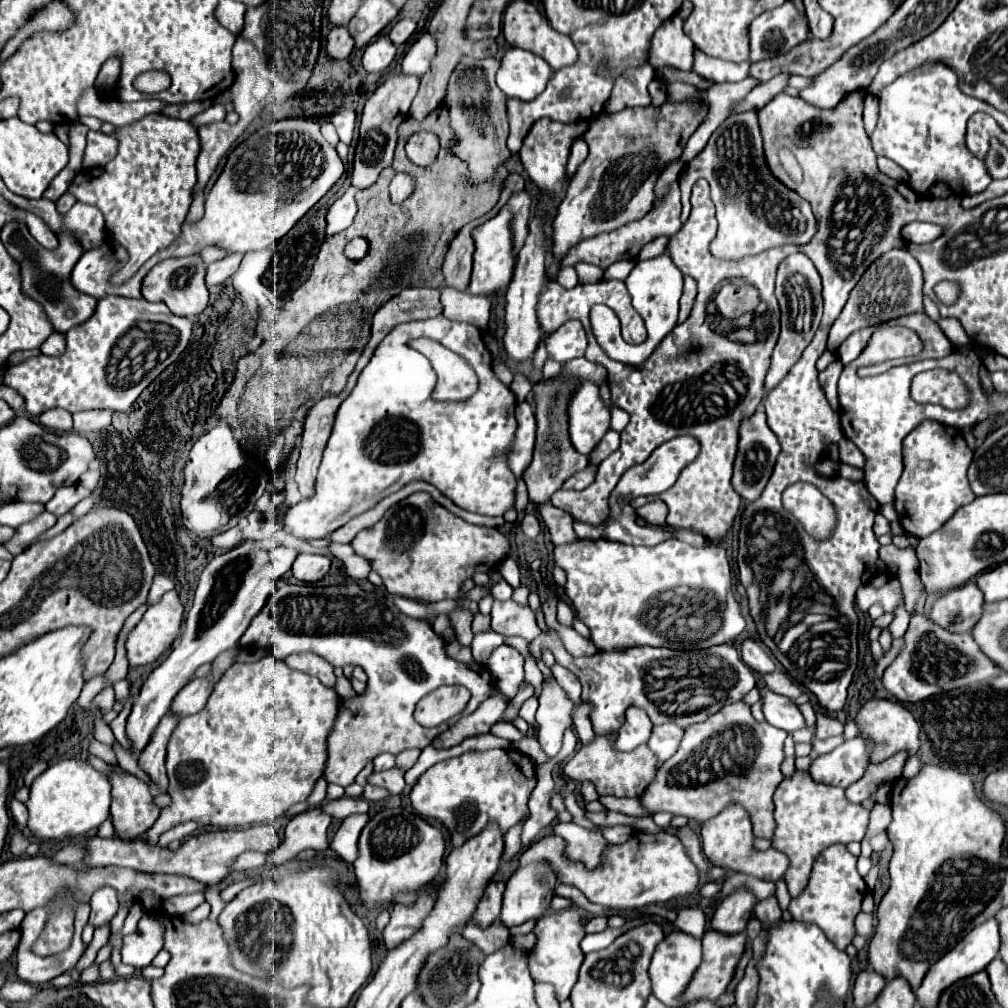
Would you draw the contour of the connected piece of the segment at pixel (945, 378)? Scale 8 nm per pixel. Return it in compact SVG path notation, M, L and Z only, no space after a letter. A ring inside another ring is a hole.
M931 369L913 379L911 398L921 405L937 403L947 409L965 409L969 405L969 387L955 371Z

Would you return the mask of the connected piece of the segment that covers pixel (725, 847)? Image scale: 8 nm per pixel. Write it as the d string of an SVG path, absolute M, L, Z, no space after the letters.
M739 805L725 807L717 817L703 823L703 827L701 827L701 847L703 847L703 853L705 853L705 857L709 859L711 865L731 869L731 871L737 871L737 873L745 873L745 875L753 875L753 877L763 879L763 881L773 881L775 883L779 877L785 875L785 871L789 867L789 859L773 847L766 852L755 850L749 815Z

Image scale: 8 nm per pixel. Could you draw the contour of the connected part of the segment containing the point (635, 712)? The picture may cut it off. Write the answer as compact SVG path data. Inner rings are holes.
M629 709L627 721L619 729L619 737L615 743L617 751L633 751L635 747L649 741L649 735L653 731L653 723L649 715L641 709Z

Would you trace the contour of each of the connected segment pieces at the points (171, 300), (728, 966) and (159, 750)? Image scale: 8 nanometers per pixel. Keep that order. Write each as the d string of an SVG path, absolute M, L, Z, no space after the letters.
M189 255L181 259L165 259L157 263L143 279L141 293L147 301L165 303L175 315L195 317L199 315L209 301L209 291L205 287L205 263L199 255Z
M707 929L703 935L703 963L701 963L701 967L697 967L697 975L693 975L693 983L689 983L689 987L685 987L685 995L681 995L681 1003L677 1007L683 1007L685 1003L693 1003L693 999L713 999L715 1001L725 991L727 983L731 981L743 951L745 951L743 933L723 935L713 929Z
M167 713L153 737L151 737L151 743L141 751L139 755L139 767L149 775L151 783L157 787L159 793L165 793L167 791L167 775L165 775L165 755L167 755L167 741L173 733L173 729L177 727L177 717L173 713Z

